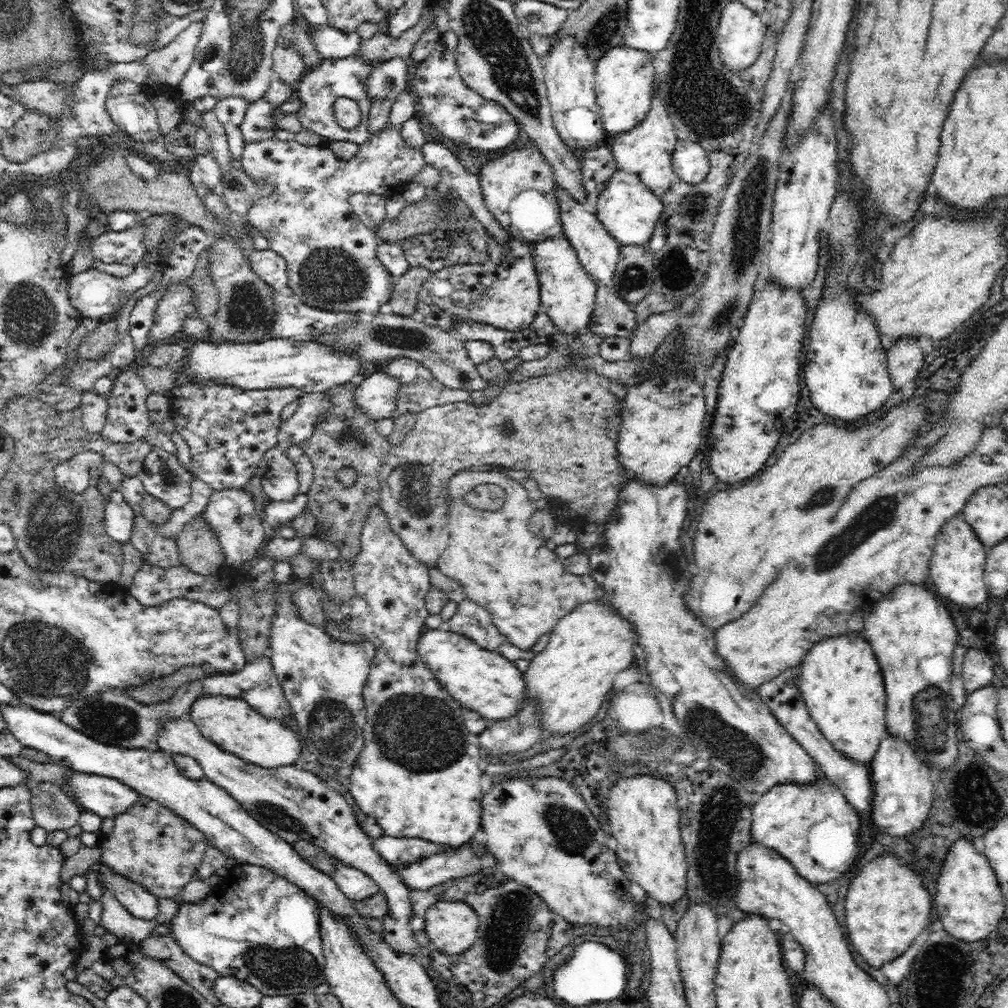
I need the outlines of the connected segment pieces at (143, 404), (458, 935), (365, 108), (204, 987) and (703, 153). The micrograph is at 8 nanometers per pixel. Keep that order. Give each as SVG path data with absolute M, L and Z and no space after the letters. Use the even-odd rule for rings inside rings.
M138 356L133 365L128 366L124 372L120 372L113 381L113 386L106 396L109 407L107 408L106 420L100 435L108 442L124 443L145 440L153 446L162 447L164 450L174 454L177 452L176 446L170 435L158 429L149 417L147 407L148 388L144 385L139 369L145 367L144 356Z
M437 902L425 912L425 932L438 950L457 955L476 942L479 918L466 902Z
M356 52L341 59L322 58L321 63L318 66L308 69L296 86L298 98L302 105L300 106L300 109L295 112L295 117L302 125L302 128L312 130L312 132L316 132L316 134L319 134L328 140L350 141L357 145L366 142L371 135L370 129L368 129L371 100L370 95L368 95L366 80L374 73L374 68L384 61L384 59L380 61L368 61ZM338 97L352 99L360 105L362 116L360 124L358 124L356 128L346 130L342 128L335 119L333 104Z
M171 933L161 937L150 936L139 943L139 949L144 956L158 960L170 968L215 1007L221 1004L212 990L214 982L220 977L218 971L190 958Z
M678 139L672 154L673 172L677 180L698 184L710 170L710 159L707 150L697 142Z

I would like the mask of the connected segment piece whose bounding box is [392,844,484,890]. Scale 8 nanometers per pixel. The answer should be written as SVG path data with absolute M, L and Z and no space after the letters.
M468 844L470 848L451 848L446 852L438 852L438 854L432 854L428 858L422 858L418 862L410 862L410 864L404 864L404 866L393 866L392 869L402 877L402 881L412 889L426 890L430 887L436 887L440 883L448 880L448 878L456 879L458 877L474 876L478 874L482 868L482 858L478 856L472 849L472 844Z

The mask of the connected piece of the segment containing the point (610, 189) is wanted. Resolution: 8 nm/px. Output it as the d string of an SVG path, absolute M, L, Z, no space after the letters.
M618 169L599 194L596 210L598 221L621 246L642 246L642 244L648 246L650 236L662 214L663 204L654 191L642 183L638 175Z

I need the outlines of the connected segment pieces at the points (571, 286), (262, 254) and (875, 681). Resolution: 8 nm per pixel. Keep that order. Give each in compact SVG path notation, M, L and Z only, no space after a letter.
M558 236L558 238L548 238L544 242L527 242L527 244L538 273L542 310L560 331L574 336L586 332L586 326L595 307L598 288L582 266L574 248L571 248L567 237Z
M270 249L255 250L248 256L252 271L273 291L281 291L288 285L288 266L286 260Z
M849 631L814 643L805 658L802 659L799 687L810 717L816 721L823 736L830 740L837 751L858 761L859 764L870 766L881 740L888 737L888 730L886 730L886 722L884 722L884 714L886 714L884 676L882 676L874 649L866 637L863 634Z

